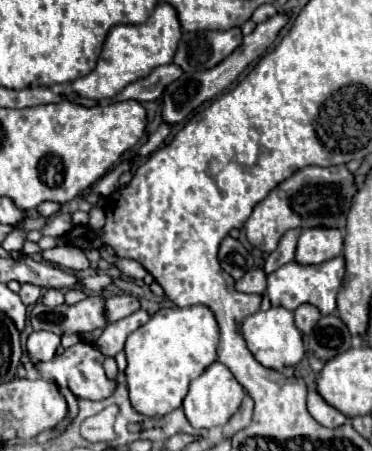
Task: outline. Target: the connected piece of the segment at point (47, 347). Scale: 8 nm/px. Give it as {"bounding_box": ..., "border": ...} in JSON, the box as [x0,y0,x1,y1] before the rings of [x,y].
{"bounding_box":[26,330,60,362],"border":[[[42,330],[42,332],[32,332],[28,336],[26,350],[28,350],[32,362],[46,362],[46,360],[54,358],[58,346],[60,346],[60,336]]]}

